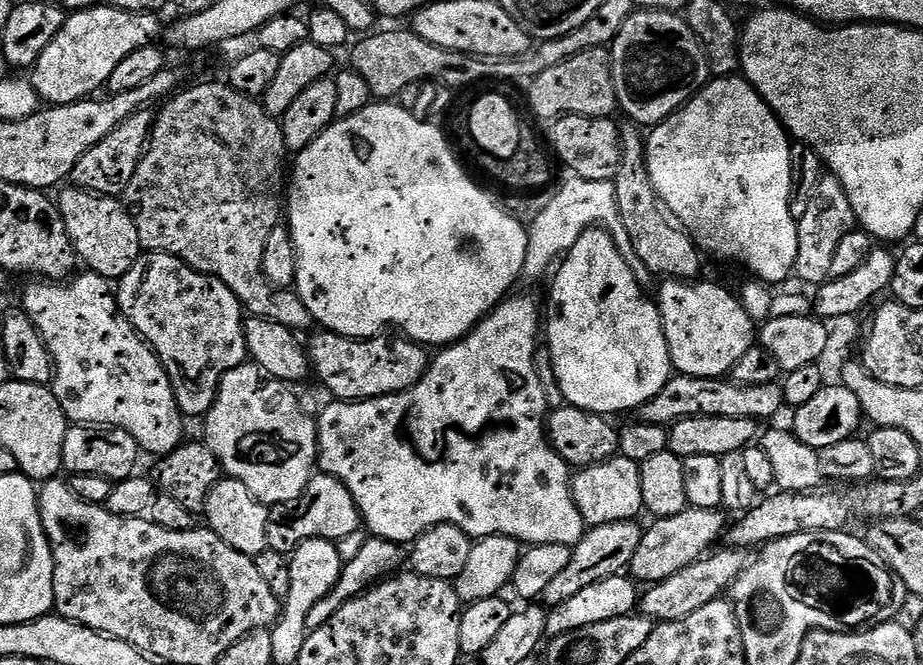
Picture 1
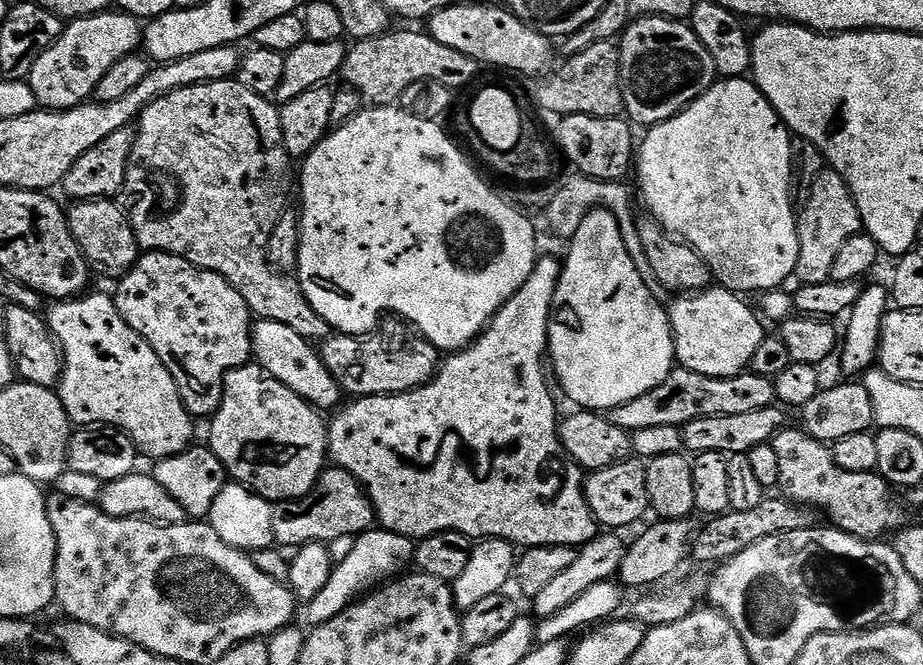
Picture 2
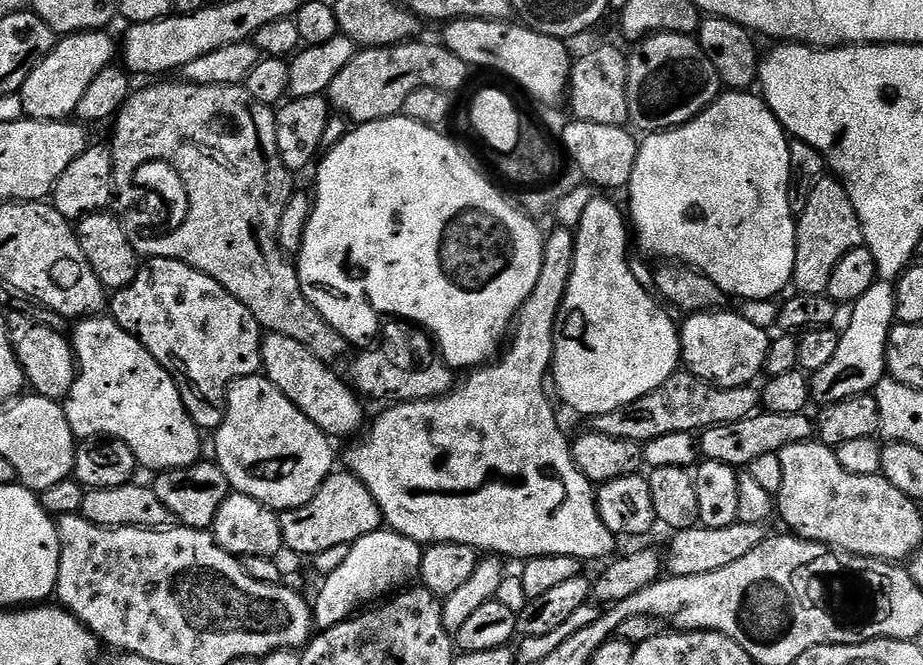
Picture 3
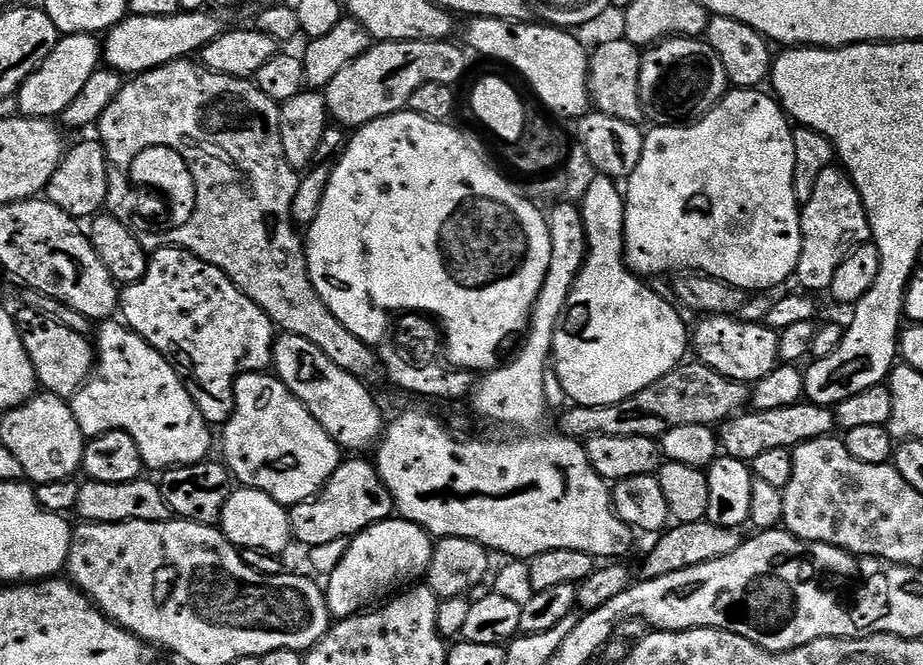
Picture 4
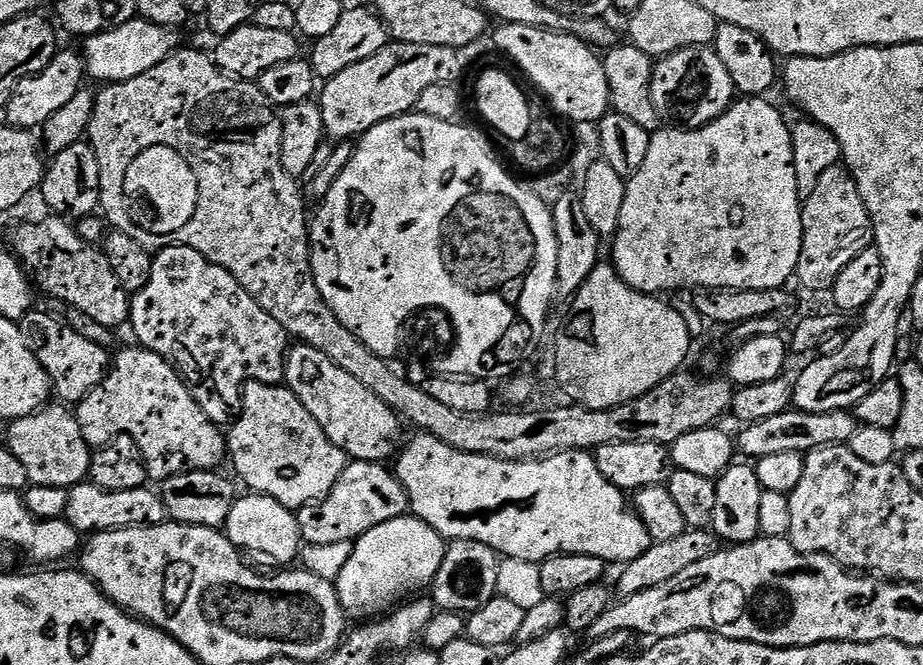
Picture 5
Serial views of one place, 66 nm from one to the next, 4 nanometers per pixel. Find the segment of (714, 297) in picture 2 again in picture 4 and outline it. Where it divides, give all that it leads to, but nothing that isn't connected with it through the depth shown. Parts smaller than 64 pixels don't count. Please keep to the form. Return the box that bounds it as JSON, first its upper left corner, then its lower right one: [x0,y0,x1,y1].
[690,316,780,386]

